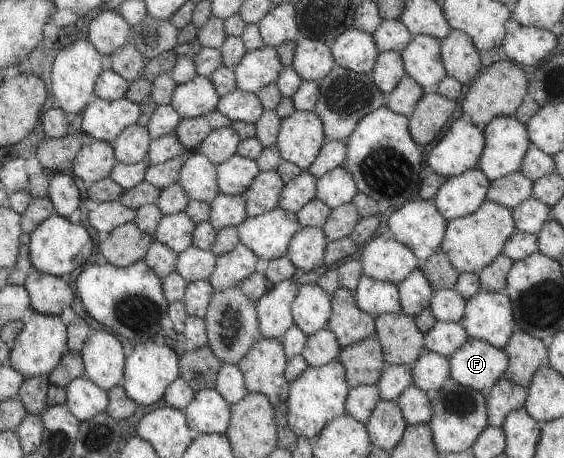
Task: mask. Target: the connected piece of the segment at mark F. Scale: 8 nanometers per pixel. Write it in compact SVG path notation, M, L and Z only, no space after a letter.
M467 338L448 356L449 377L455 384L485 393L499 380L507 363L503 349Z

